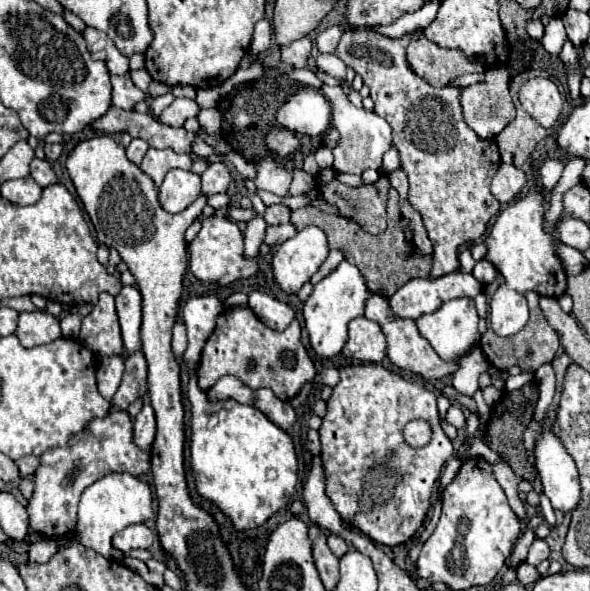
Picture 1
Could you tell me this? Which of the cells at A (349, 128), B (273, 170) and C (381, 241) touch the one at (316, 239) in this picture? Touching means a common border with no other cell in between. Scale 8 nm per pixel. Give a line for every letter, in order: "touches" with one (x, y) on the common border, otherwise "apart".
A: apart
B: apart
C: touches (321, 229)

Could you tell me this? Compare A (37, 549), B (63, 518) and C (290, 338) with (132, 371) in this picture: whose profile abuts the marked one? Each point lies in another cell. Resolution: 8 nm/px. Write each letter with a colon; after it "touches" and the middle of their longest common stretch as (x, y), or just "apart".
A: apart
B: touches (119, 408)
C: apart

